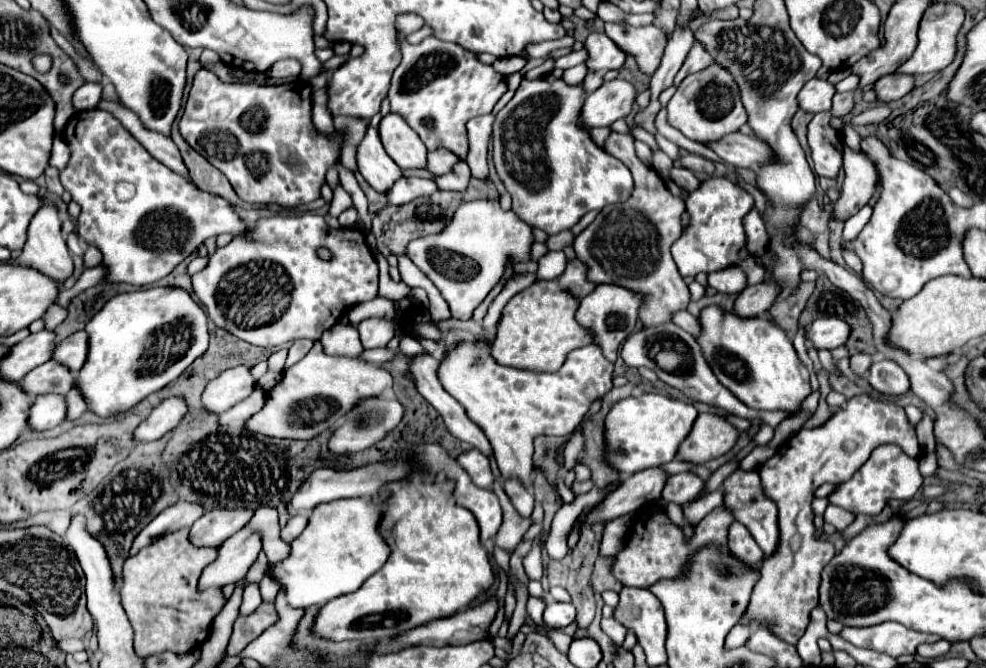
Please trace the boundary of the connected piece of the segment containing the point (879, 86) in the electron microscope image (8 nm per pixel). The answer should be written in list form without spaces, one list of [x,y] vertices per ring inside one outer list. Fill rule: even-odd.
[[[900,72],[886,74],[884,78],[878,78],[874,84],[874,92],[876,92],[878,100],[882,100],[882,102],[900,100],[912,88],[914,88],[914,78],[908,74],[900,74]]]

